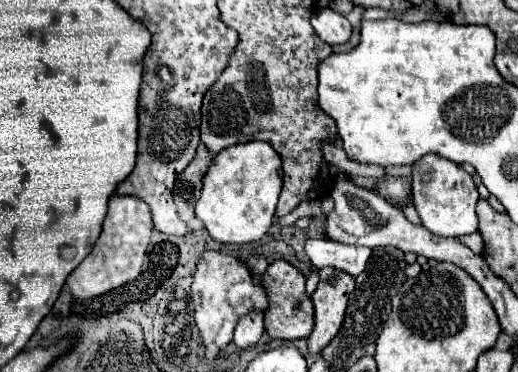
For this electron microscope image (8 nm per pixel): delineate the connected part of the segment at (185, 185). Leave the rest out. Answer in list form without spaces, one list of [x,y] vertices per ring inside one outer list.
[[[198,146],[196,158],[188,164],[188,168],[178,176],[176,188],[174,188],[174,202],[178,206],[178,214],[182,220],[192,220],[194,218],[194,206],[200,198],[202,190],[202,178],[206,170],[210,168],[212,154],[206,150],[206,146]]]

